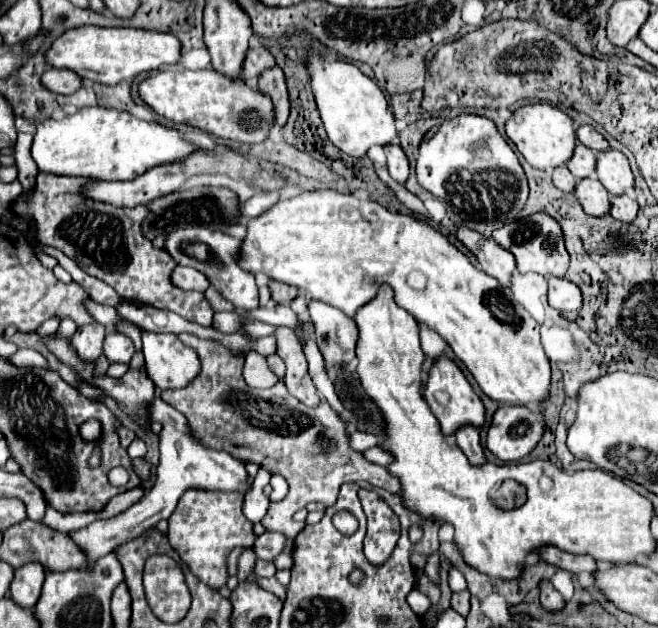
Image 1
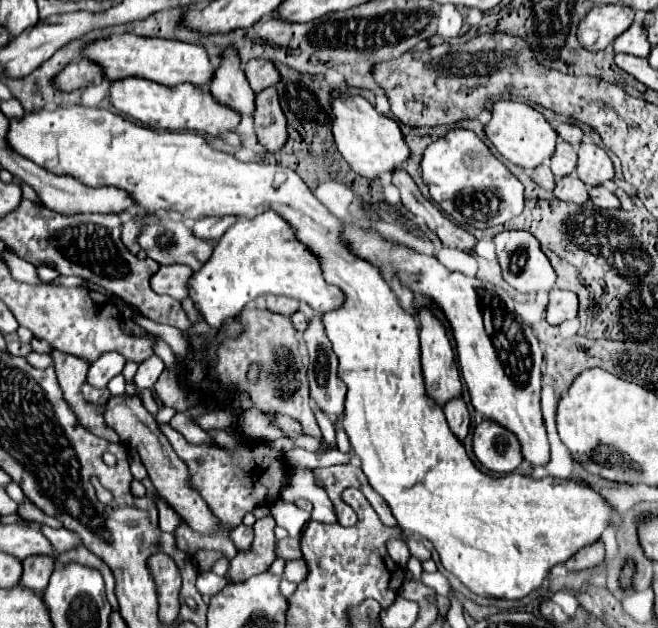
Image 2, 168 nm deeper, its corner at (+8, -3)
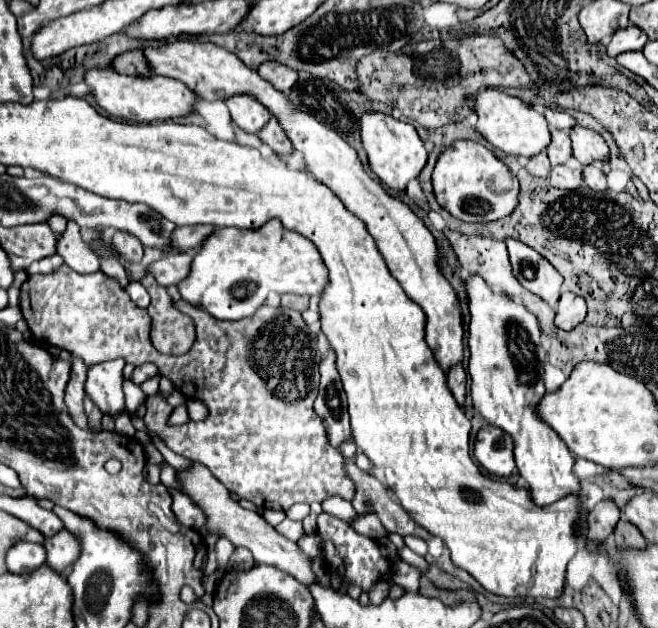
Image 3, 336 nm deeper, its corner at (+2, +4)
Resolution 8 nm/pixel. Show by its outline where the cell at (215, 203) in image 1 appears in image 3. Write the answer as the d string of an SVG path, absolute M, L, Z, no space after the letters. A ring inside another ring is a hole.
M115 231L113 247L115 247L115 251L119 251L123 263L127 263L127 265L139 263L143 257L143 245L133 235L127 235L127 231Z

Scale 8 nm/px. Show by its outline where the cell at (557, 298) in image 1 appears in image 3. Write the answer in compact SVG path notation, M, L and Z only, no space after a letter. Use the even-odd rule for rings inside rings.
M565 291L559 299L559 307L557 307L557 315L555 315L555 325L563 331L571 331L575 325L579 325L587 315L587 305L585 299Z

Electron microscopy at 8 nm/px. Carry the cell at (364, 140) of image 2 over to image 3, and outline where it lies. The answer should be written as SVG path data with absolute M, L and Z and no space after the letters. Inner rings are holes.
M369 111L361 117L359 133L361 133L361 145L369 159L369 167L381 179L381 183L385 183L391 189L405 189L405 185L411 179L419 177L421 169L427 163L427 151L413 125L379 111Z

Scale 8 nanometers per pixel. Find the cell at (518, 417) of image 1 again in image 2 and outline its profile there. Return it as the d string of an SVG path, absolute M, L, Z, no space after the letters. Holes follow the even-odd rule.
M487 420L475 426L473 452L483 468L497 474L511 474L523 462L517 438L503 430L503 426Z

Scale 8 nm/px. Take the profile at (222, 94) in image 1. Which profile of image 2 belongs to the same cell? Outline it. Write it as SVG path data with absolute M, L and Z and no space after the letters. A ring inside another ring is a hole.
M121 78L111 82L109 88L109 102L115 110L121 114L131 116L137 122L143 122L151 128L163 128L163 130L193 130L193 132L209 132L213 136L219 136L223 130L235 130L241 118L233 114L233 110L227 110L221 106L211 94L205 94L203 90L197 90L197 86L189 86L187 82L181 86L157 86L155 82L149 82L145 78Z

